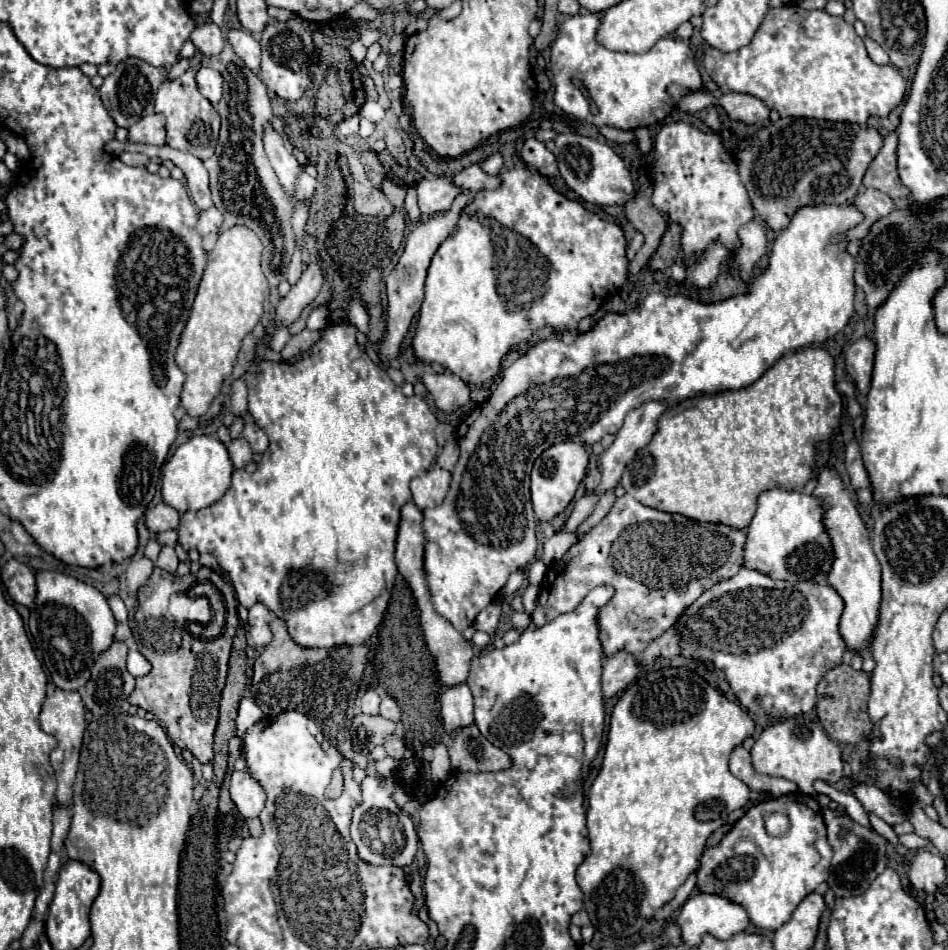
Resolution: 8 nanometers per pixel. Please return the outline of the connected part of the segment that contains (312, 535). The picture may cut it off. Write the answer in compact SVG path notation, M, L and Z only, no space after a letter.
M328 322L324 328L324 336L320 342L316 342L304 356L300 356L294 362L262 362L258 372L246 372L244 382L248 386L248 412L254 416L256 424L266 432L270 446L262 456L262 462L258 464L258 470L254 474L248 474L246 470L234 470L232 474L232 486L228 492L210 508L198 510L198 512L186 512L180 520L178 528L178 540L184 546L184 550L198 550L212 554L218 564L228 572L232 586L236 590L236 598L240 606L252 608L256 602L264 604L268 610L272 610L280 620L284 620L290 638L302 646L302 648L334 648L334 646L360 646L364 644L380 626L384 618L386 604L372 604L384 590L390 590L394 586L396 578L396 560L394 560L394 544L396 544L396 530L400 522L400 508L412 500L410 494L410 480L414 476L424 476L430 468L430 464L436 458L438 444L434 438L434 430L438 426L436 416L428 408L422 396L406 398L398 384L394 384L384 370L380 370L366 352L358 348L356 342L356 328L352 324L340 324L340 322Z

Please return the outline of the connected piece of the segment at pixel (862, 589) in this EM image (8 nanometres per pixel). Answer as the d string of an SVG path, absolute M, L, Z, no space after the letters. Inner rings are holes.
M824 466L820 470L818 486L814 490L814 498L818 498L826 508L826 512L824 512L824 528L826 528L826 534L830 536L832 548L834 548L834 564L832 564L832 568L828 572L828 584L832 584L836 588L836 592L840 594L840 598L844 600L844 612L842 612L842 618L840 618L840 634L842 634L848 650L860 652L860 650L864 650L868 646L868 640L872 638L876 622L878 622L878 612L880 612L880 562L872 552L868 530L866 530L858 510L856 510L856 504L852 502L850 492L846 490L840 474L832 466Z

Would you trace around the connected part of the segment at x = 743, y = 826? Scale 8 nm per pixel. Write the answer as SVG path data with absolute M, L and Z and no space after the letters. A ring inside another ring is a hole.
M806 794L780 796L748 808L718 846L704 850L696 870L696 890L734 900L746 908L756 928L776 930L790 920L802 898L826 882L830 860L832 848L826 840L826 826L816 798ZM772 812L782 812L790 818L790 830L784 836L766 834L764 818Z

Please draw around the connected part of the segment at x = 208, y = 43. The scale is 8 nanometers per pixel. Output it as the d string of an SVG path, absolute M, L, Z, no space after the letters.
M212 22L196 26L192 36L190 36L190 40L206 56L216 56L218 52L222 52L224 42L226 42L226 38L222 36L222 30Z

